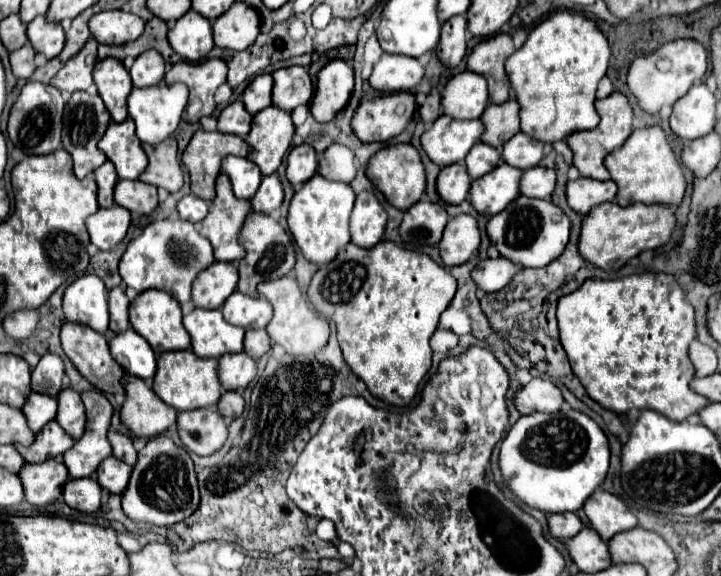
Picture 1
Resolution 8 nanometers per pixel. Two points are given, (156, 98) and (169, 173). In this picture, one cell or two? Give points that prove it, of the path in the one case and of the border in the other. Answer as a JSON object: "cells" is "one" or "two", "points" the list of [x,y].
{"cells":"two","points":[[142,143],[157,145],[163,142],[163,140],[166,140],[167,138],[170,138],[172,135],[174,135]]}

